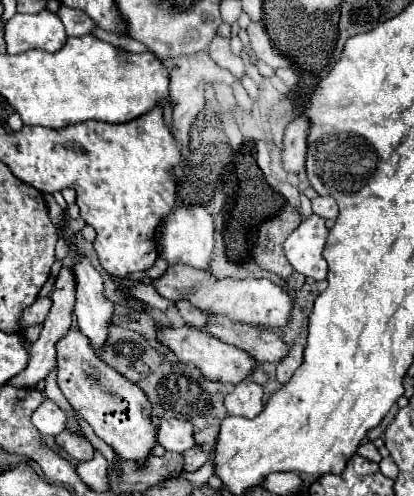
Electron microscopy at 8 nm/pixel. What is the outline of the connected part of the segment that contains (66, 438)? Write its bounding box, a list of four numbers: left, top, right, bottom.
[56,430,94,462]

